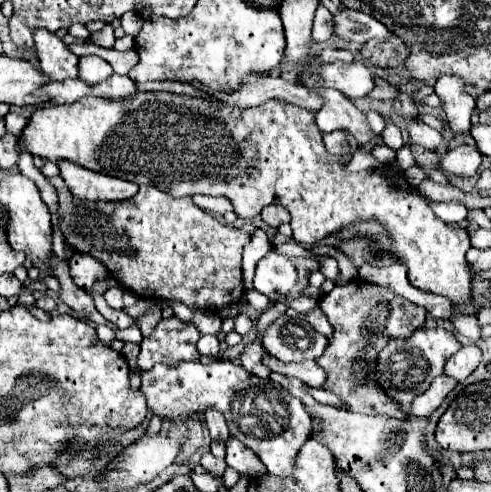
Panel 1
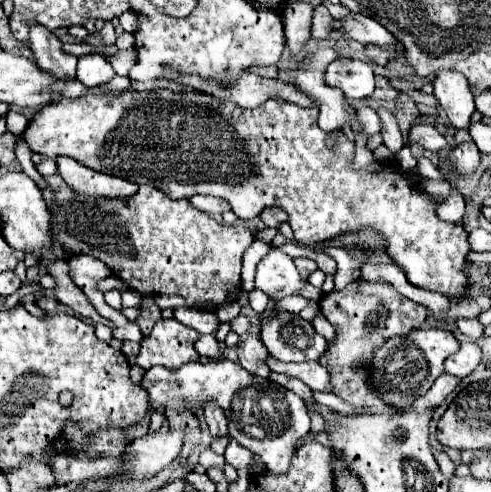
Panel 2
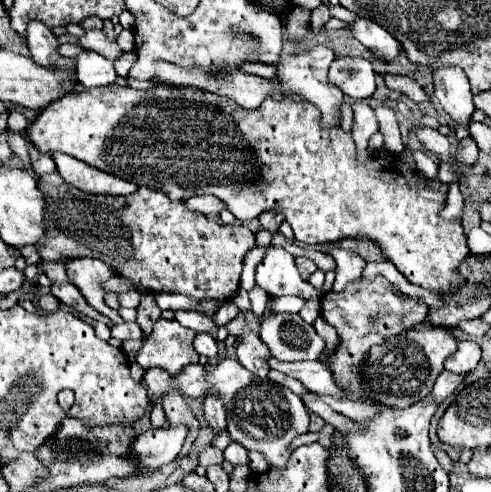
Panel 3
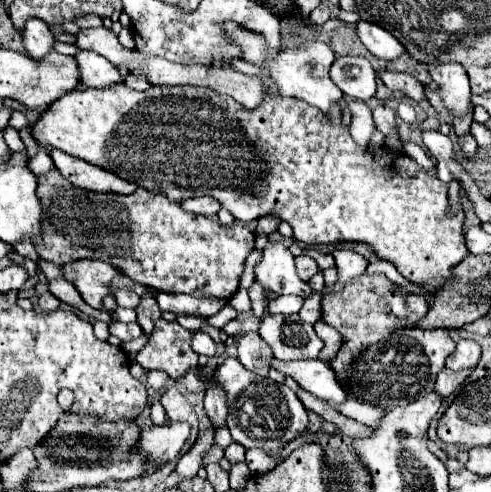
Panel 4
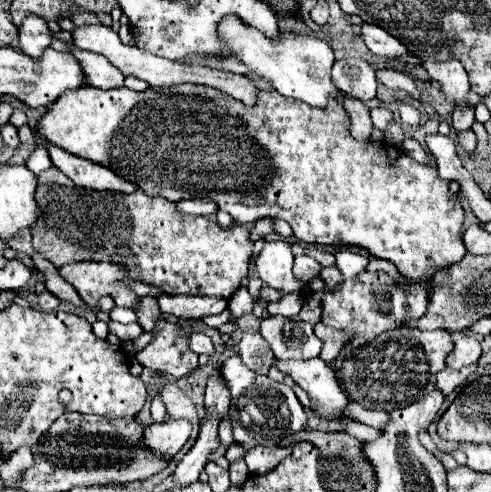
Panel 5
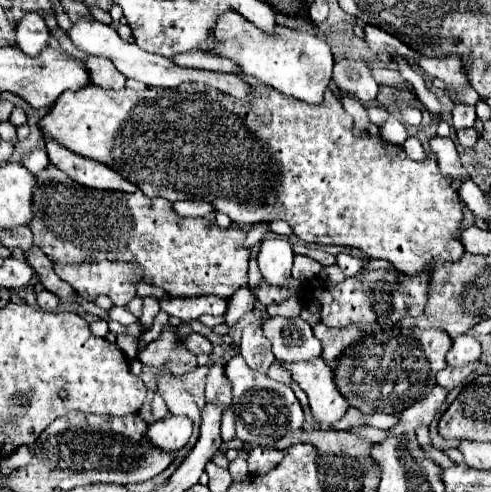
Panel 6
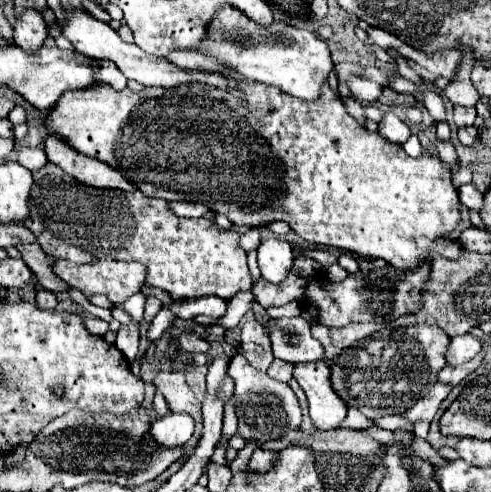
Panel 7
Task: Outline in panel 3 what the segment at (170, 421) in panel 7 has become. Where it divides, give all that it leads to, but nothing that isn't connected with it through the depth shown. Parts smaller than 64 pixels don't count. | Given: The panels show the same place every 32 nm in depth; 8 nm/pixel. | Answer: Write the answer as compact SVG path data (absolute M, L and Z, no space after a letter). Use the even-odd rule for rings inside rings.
M168 426L168 428L150 428L140 434L132 446L132 454L140 460L140 472L154 472L164 464L170 464L178 458L182 444L188 436L188 426Z

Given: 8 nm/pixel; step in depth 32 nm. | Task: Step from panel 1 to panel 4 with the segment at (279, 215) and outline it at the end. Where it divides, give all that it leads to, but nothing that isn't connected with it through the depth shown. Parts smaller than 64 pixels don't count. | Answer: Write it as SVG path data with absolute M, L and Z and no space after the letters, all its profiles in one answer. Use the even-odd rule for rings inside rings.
M262 216L262 220L258 220L254 236L272 234L272 232L276 232L276 226L278 226L278 218L276 216Z

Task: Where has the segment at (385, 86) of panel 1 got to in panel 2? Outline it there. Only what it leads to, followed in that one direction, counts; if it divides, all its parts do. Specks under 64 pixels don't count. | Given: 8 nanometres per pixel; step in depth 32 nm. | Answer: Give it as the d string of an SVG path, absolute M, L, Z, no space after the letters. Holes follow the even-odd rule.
M376 76L376 90L374 90L372 98L376 98L376 100L394 98L394 90L388 86L388 82L386 82L384 76Z

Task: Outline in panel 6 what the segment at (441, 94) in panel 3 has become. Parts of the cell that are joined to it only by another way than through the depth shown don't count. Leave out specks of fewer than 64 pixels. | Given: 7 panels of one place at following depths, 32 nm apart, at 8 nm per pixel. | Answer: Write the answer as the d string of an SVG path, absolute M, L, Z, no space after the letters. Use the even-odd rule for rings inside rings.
M456 54L444 56L442 60L440 60L440 58L434 58L434 60L416 60L416 62L418 62L430 76L444 80L444 82L446 82L446 90L448 90L448 88L460 88L460 86L464 86L464 82L466 82L466 76L462 74L462 60L460 60L460 56L456 56Z

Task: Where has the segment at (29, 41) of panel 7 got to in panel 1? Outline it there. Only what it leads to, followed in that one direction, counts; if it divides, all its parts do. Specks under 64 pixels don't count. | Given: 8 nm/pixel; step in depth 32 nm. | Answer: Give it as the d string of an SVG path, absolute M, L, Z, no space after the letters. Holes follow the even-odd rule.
M36 28L34 36L34 52L40 62L40 70L50 80L66 80L78 78L78 56L66 50L64 42L48 32L46 28Z

